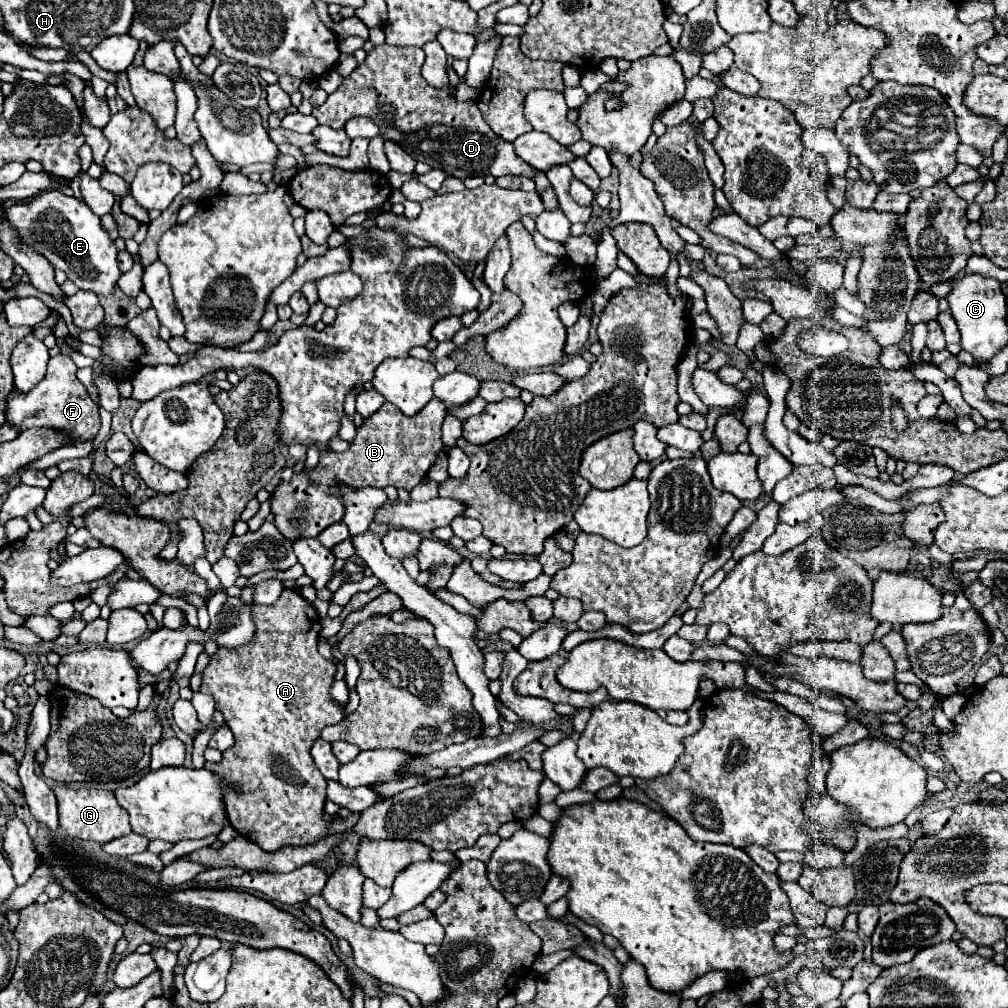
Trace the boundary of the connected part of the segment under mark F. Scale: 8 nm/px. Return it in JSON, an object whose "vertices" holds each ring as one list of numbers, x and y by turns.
{"vertices":[[59,354,49,360,45,378,29,392,11,392,7,396,5,422,17,426,19,432,29,428,53,428,61,430,71,438,71,444,93,440,99,432,99,410,87,394,87,388,77,380,77,366,67,354]]}

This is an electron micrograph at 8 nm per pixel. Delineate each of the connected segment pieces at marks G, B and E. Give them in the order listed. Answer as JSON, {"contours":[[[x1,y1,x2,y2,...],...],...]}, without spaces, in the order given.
{"contours":[[[57,784,57,786,53,786,53,792,57,796,57,806,59,806,59,826,61,826,63,834,67,834,69,838,95,840,99,844,105,844,115,838,131,834,129,814,125,812,125,808,121,808,117,804,111,790,71,788,65,784]],[[436,397,411,418,402,414,391,402,385,402,379,412,363,420,361,428,357,430,357,438,351,442,351,450,343,454,321,454,315,472,311,472,309,476,301,472,293,476,291,482,275,488,271,502,275,526,289,540,297,540,301,536,315,538,321,530,339,522,343,516,343,500,341,492,335,488,335,480,353,488,395,486,411,490,415,484,421,482,421,478,427,474,429,466,437,458,437,452,443,448,439,430,446,415,445,404]],[[45,190,29,202,19,202,5,208,5,220,17,230,19,240,41,252,57,270,63,270,81,290,93,290,101,296,111,296,117,290,117,280,123,276,117,260,117,248,103,228,101,218,77,198,63,192]]]}

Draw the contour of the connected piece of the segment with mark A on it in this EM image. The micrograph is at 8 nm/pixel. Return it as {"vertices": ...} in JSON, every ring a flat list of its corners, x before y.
{"vertices":[[285,590,275,604,257,604,253,620,257,624,253,642,233,650,219,648,203,670,201,692,215,698,217,710,223,712,225,724,235,734,235,744,223,752,221,762,205,762,205,768,241,786,241,794,229,792,225,798,231,826,263,850,277,850,279,842,317,842,329,832,331,820,325,820,327,780,317,772,309,750,325,726,345,718,345,704,335,702,329,694,337,666,317,652,319,614,299,592]]}

